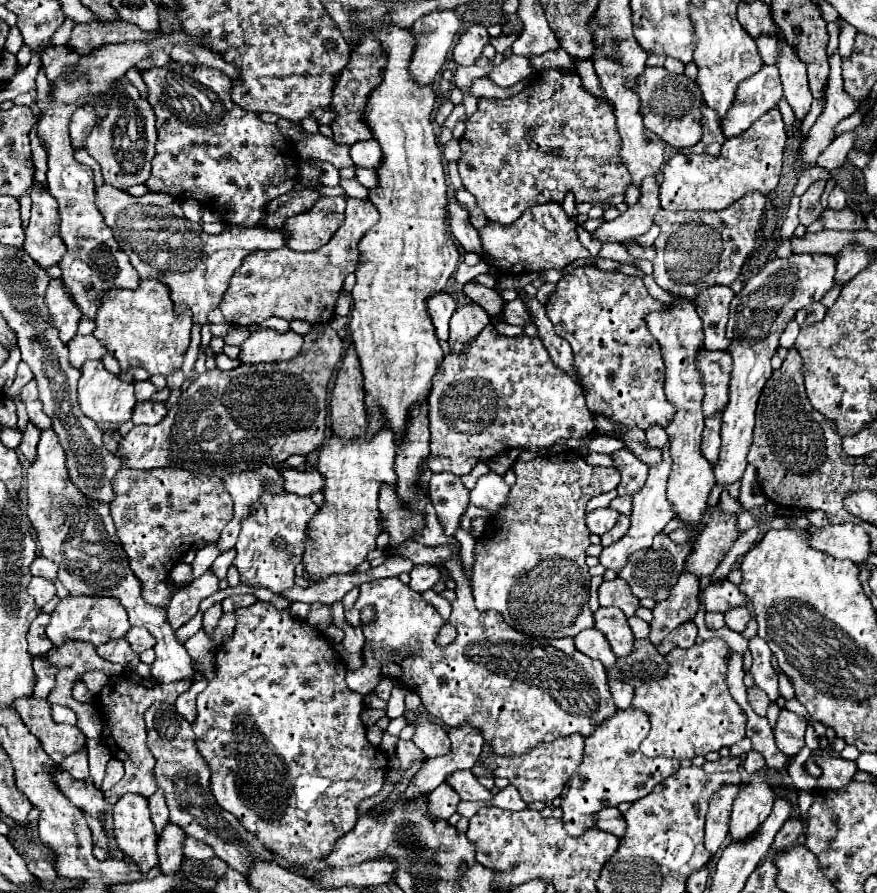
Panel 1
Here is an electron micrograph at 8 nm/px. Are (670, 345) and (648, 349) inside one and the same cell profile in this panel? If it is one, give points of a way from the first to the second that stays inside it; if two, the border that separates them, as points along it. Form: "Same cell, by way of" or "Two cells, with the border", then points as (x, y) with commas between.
Two cells, with the border (664, 305), (664, 308), (647, 314), (645, 320), (648, 329), (660, 346), (660, 353), (665, 365), (664, 391), (669, 401)

